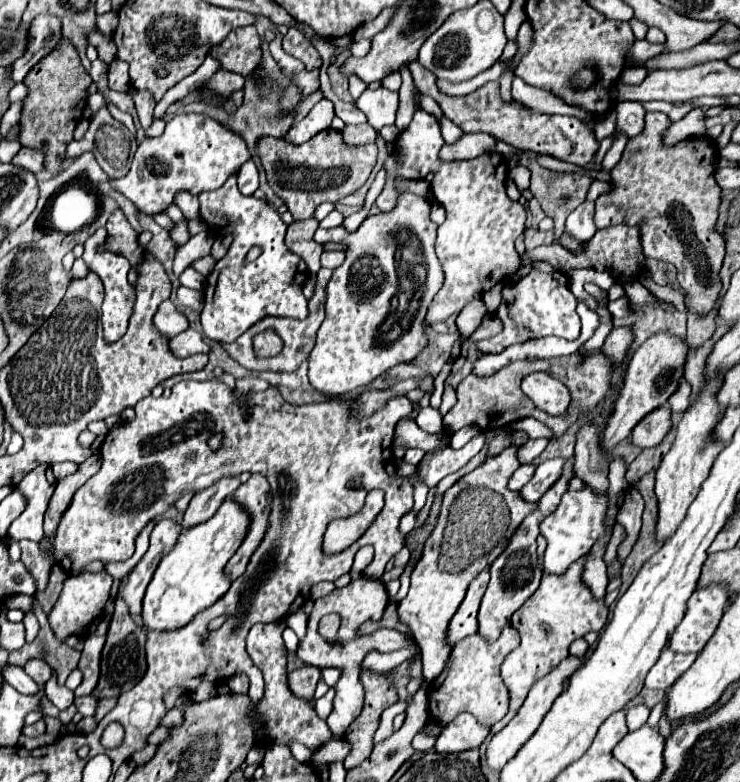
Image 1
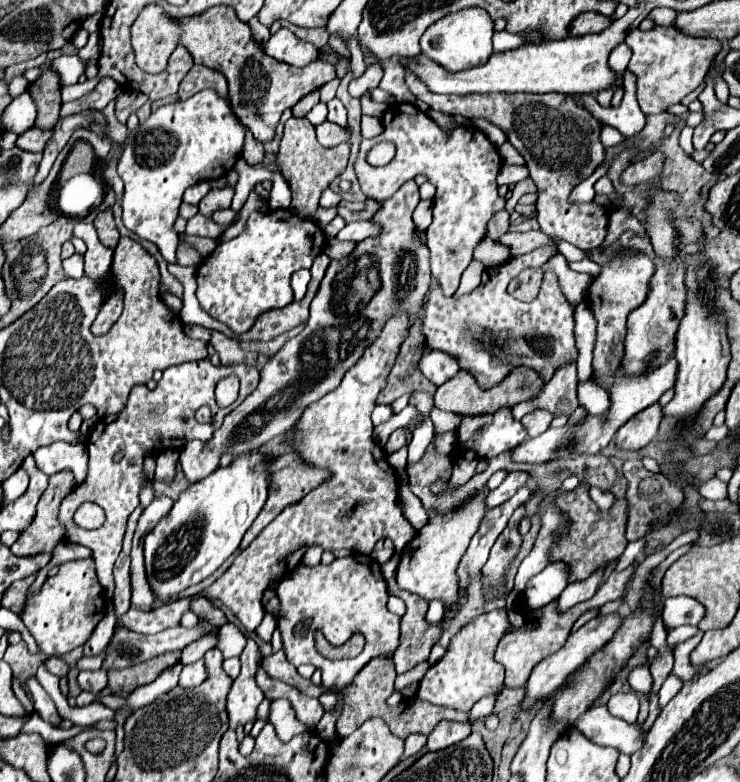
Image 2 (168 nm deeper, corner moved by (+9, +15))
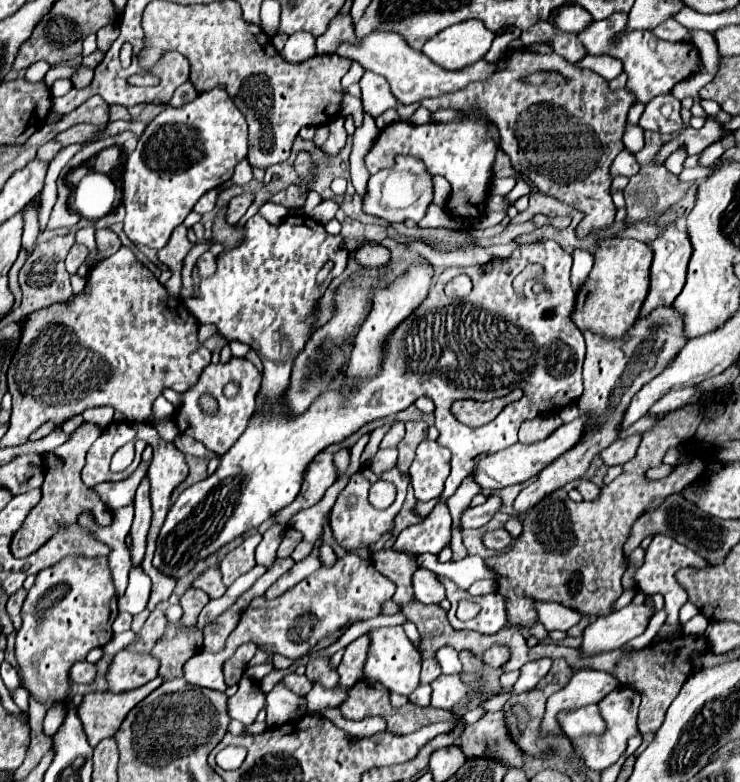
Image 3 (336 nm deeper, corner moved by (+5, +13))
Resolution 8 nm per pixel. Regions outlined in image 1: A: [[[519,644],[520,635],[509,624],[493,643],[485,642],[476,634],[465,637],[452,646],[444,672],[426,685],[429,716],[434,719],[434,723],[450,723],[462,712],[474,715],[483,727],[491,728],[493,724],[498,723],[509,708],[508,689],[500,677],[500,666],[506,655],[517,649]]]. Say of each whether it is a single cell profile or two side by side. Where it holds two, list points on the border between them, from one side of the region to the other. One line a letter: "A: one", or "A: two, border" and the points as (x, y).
A: one

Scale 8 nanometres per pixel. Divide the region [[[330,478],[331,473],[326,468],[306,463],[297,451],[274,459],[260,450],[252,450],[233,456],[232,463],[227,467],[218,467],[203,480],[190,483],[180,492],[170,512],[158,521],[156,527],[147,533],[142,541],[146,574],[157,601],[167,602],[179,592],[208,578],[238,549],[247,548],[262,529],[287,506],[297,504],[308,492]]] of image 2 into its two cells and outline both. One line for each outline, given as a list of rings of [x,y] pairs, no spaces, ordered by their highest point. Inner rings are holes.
[[[260,450],[237,454],[233,456],[232,463],[227,467],[218,467],[203,480],[190,483],[180,492],[170,512],[158,521],[156,527],[147,533],[142,541],[146,574],[157,601],[167,602],[179,592],[202,582],[229,556],[237,552],[244,535],[260,515],[268,499],[273,459],[273,456],[263,454]]]
[[[297,451],[273,459],[273,462],[271,462],[271,483],[268,499],[266,499],[266,503],[262,507],[260,515],[254,520],[252,526],[247,530],[246,535],[244,535],[239,550],[247,548],[256,536],[260,534],[262,529],[268,526],[276,516],[279,516],[287,506],[297,504],[304,496],[307,496],[308,492],[314,490],[314,488],[325,483],[325,481],[328,481],[330,478],[331,473],[329,473],[326,468],[312,466],[306,463],[301,455],[298,455]]]

